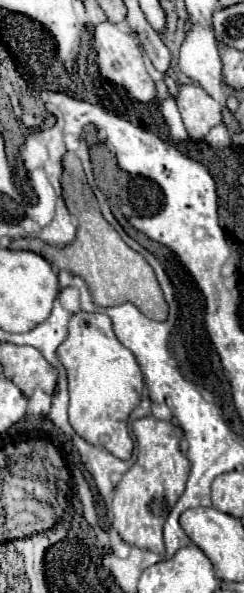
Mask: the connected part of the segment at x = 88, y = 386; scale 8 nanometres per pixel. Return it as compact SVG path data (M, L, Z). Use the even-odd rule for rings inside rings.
M101 312L73 314L73 318L69 320L69 336L57 348L57 358L65 366L67 378L69 378L69 424L73 426L73 430L89 444L109 450L119 460L129 460L131 452L133 452L133 440L129 438L127 418L133 412L133 408L137 408L141 402L143 374L139 370L139 364L137 364L133 352L117 340L117 336L113 332L111 318Z

